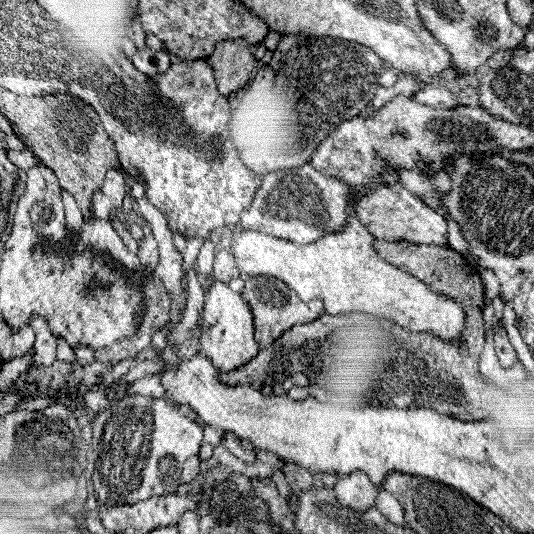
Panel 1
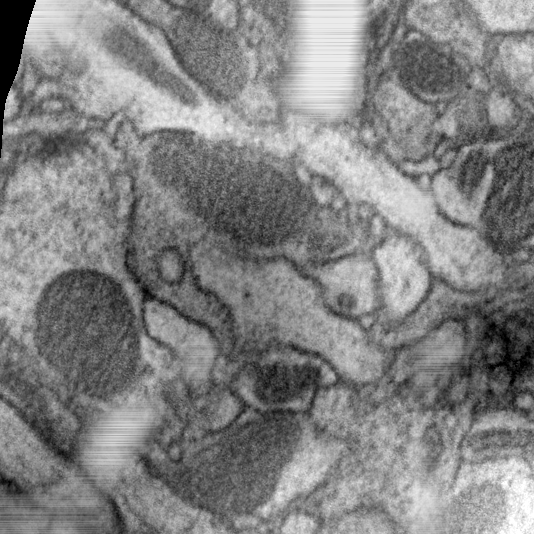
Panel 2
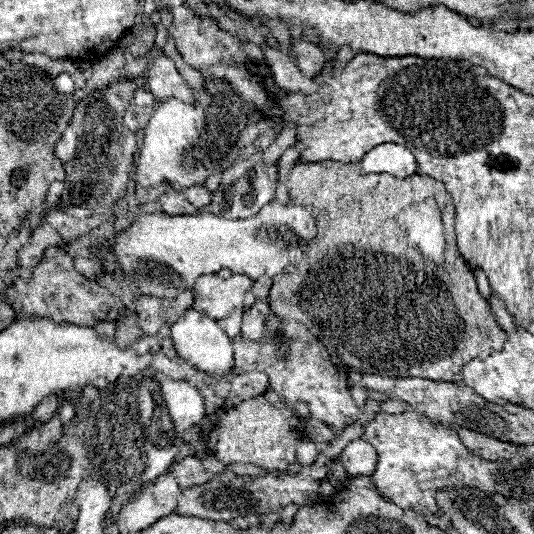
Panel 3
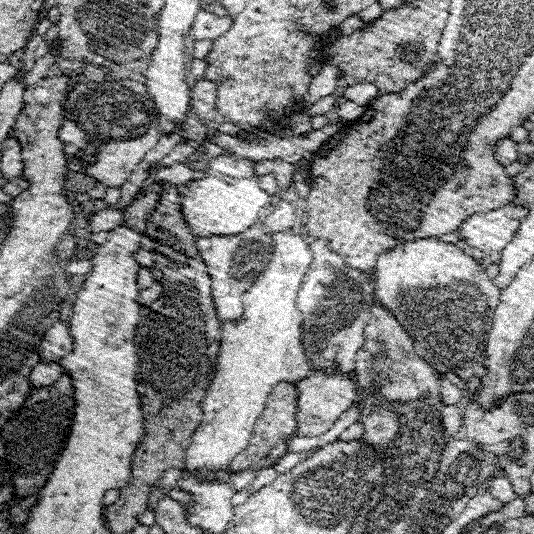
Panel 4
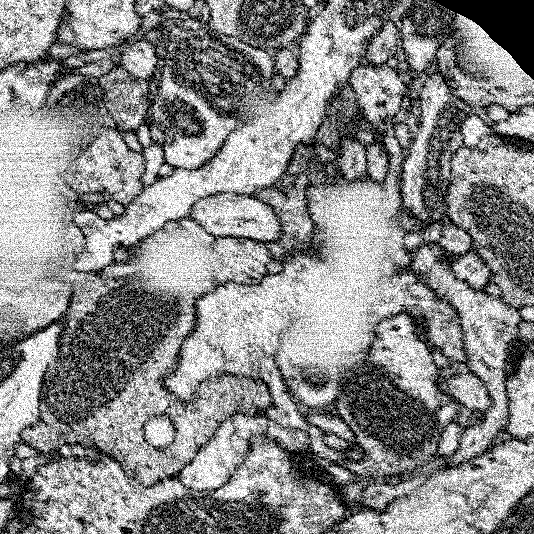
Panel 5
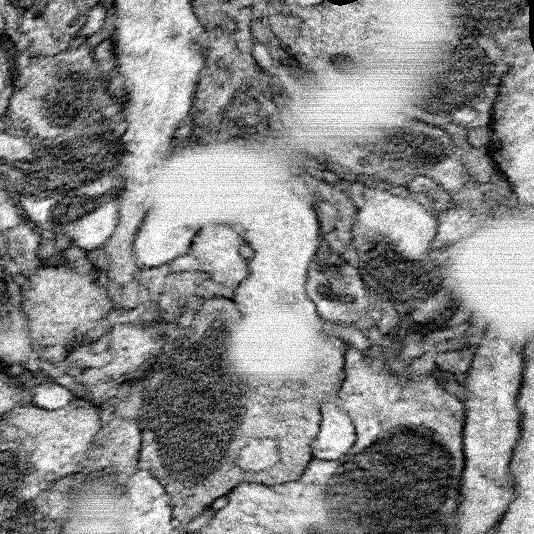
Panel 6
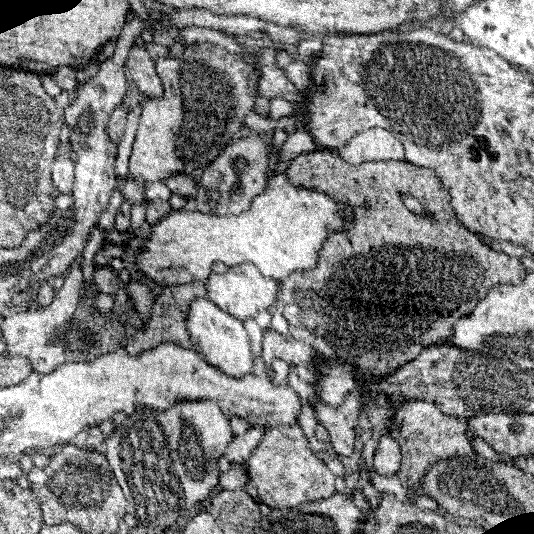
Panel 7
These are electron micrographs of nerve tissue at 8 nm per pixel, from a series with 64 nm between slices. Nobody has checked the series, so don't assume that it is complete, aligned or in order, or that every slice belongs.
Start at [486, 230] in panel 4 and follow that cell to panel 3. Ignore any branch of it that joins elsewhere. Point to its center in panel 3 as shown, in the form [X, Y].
[165, 78]

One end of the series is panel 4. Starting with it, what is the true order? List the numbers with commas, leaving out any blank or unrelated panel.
4, 1, 2, 5, 7, 6, 3

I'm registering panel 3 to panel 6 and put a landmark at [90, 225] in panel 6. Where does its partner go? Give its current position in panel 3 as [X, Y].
[182, 409]

